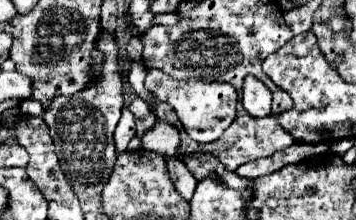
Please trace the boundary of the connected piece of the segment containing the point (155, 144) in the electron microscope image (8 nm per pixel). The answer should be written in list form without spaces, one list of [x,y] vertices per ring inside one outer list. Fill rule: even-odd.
[[[158,120],[144,136],[142,136],[142,148],[154,150],[162,154],[164,158],[180,158],[180,134],[172,124],[166,124]]]

